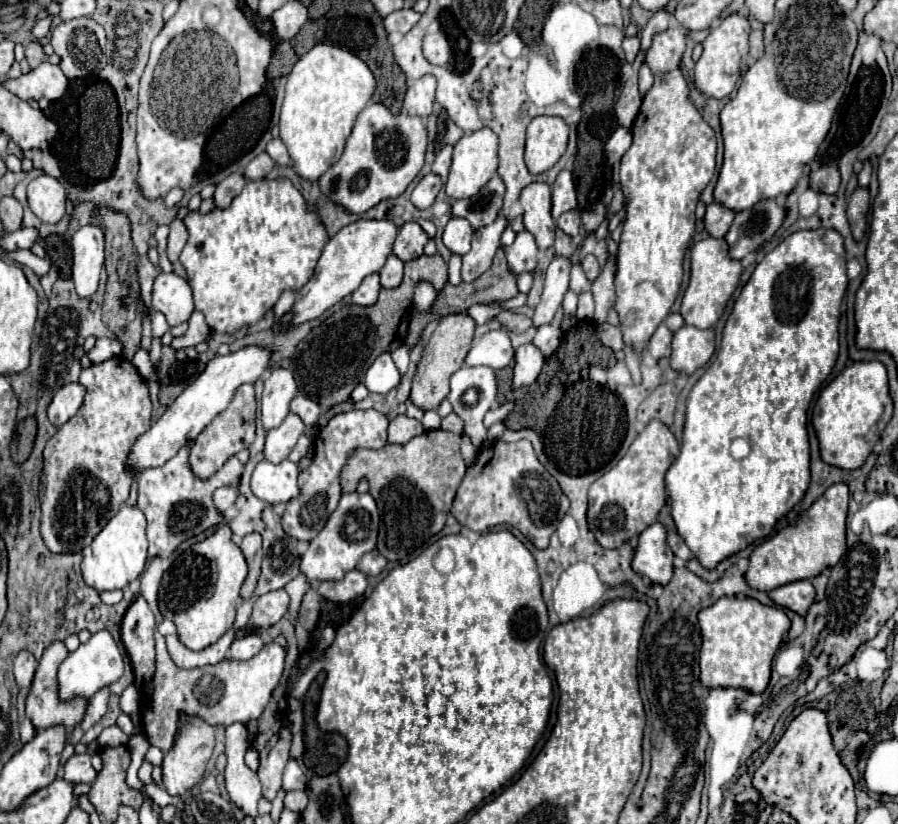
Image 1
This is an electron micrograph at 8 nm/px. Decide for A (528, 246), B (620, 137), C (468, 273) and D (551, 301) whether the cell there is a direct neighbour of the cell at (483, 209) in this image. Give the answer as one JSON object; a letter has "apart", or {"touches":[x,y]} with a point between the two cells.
{"A":"apart","B":"apart","C":{"touches":[487,224]},"D":"apart"}

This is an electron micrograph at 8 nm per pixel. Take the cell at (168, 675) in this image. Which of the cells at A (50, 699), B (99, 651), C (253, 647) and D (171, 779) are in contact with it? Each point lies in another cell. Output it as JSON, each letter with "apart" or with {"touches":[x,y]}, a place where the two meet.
{"A":"apart","B":"apart","C":{"touches":[249,658]},"D":{"touches":[178,725]}}

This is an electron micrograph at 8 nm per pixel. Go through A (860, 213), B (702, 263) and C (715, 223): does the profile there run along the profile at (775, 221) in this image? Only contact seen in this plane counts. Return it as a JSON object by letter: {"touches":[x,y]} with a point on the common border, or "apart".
{"A":"apart","B":{"touches":[728,251]},"C":{"touches":[731,224]}}

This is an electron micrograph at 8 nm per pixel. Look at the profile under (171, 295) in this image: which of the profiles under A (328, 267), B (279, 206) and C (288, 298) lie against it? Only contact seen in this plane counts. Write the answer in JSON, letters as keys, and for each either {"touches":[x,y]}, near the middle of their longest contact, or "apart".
{"A":"apart","B":{"touches":[191,292]},"C":"apart"}

